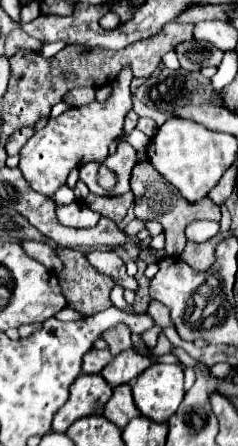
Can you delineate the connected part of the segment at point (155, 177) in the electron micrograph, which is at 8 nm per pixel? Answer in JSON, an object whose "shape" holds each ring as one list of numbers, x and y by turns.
{"shape":[[142,160,134,166,132,170,132,192,136,196,134,200,134,212,136,218,140,220,156,220,164,226,164,236,166,236,166,254,168,256,180,256,184,246,186,246,186,236,184,236,184,228,194,222,194,220,220,220,220,208,210,202,208,198,202,198,200,202,188,202,178,190,176,186,172,186,162,174,156,172,156,168,148,162]]}

